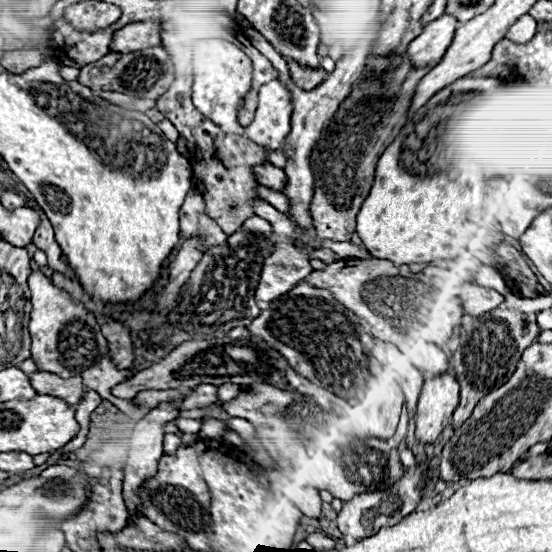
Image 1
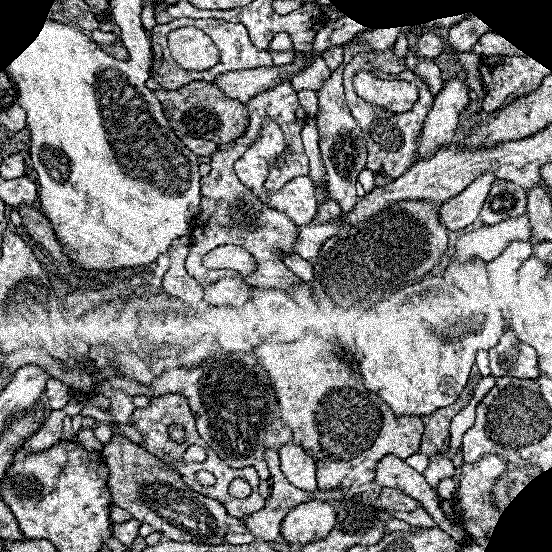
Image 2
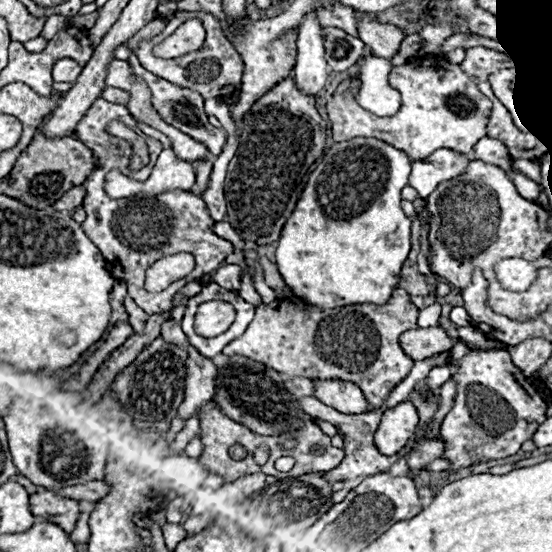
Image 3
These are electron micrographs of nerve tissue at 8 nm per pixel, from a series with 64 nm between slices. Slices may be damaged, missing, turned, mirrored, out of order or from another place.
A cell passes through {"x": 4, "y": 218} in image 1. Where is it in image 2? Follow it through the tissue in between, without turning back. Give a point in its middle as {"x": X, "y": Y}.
{"x": 23, "y": 191}

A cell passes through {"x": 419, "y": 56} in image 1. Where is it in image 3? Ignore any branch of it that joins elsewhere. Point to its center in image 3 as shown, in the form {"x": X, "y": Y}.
{"x": 310, "y": 73}

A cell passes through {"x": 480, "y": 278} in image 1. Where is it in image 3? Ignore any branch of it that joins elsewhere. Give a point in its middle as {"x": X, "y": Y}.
{"x": 429, "y": 317}

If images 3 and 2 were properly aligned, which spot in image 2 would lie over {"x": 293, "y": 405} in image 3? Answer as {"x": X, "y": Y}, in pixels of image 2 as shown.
{"x": 254, "y": 437}

